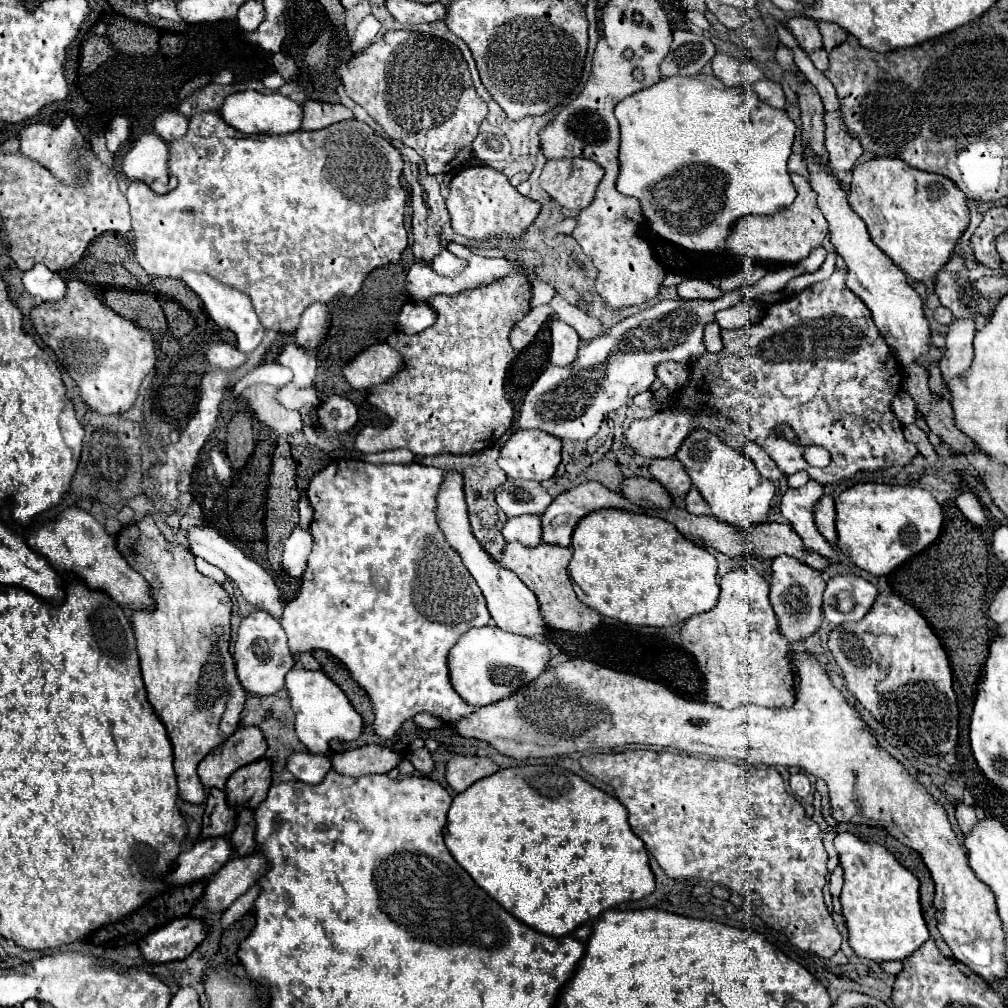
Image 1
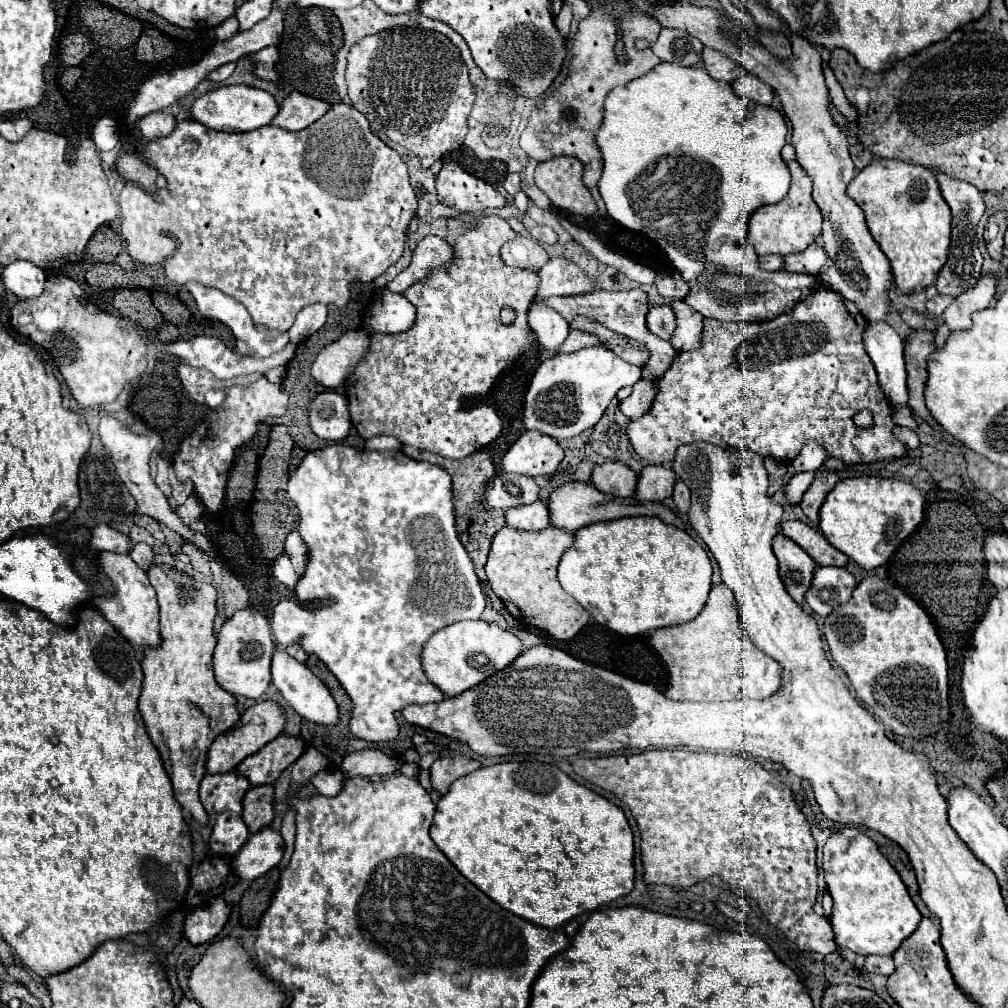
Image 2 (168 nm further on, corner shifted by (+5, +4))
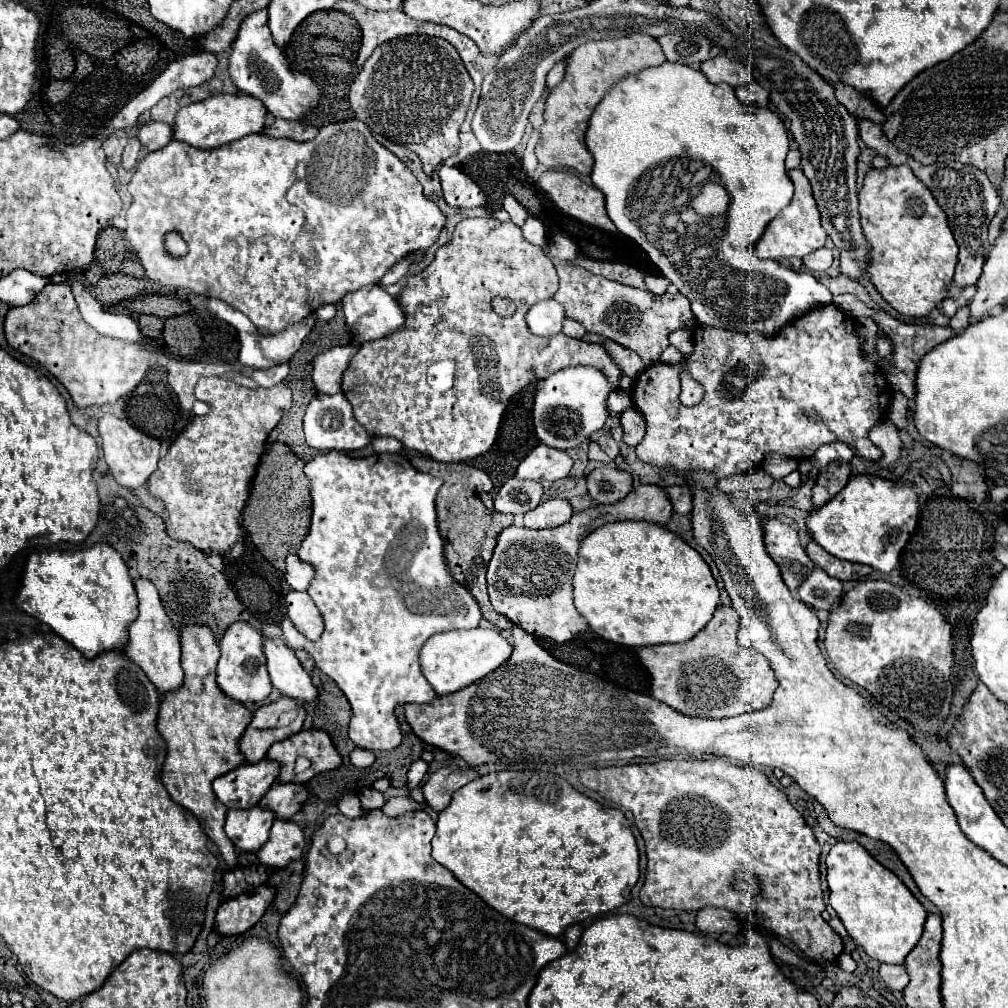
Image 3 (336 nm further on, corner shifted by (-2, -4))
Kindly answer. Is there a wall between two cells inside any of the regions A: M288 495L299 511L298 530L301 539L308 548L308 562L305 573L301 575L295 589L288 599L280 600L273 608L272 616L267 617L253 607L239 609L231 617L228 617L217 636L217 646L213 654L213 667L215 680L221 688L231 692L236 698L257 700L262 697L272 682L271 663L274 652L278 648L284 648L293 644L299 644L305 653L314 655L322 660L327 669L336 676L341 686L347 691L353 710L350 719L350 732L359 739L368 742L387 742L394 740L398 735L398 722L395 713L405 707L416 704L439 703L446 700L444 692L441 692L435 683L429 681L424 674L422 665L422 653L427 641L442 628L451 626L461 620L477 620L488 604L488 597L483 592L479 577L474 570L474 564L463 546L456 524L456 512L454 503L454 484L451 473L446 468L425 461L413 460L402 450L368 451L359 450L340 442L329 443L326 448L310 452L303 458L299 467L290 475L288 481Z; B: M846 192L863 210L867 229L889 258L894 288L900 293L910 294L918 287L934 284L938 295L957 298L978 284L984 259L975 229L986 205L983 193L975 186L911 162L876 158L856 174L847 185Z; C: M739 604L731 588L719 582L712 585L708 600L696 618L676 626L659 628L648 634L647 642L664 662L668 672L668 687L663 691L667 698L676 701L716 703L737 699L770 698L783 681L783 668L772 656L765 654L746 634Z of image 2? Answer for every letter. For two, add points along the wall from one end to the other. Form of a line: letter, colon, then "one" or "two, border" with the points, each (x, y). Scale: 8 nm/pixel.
A: two, border (270, 617), (269, 625), (277, 646)
B: two, border (935, 172), (942, 197), (950, 209), (951, 233), (946, 260), (936, 273), (934, 283)
C: one

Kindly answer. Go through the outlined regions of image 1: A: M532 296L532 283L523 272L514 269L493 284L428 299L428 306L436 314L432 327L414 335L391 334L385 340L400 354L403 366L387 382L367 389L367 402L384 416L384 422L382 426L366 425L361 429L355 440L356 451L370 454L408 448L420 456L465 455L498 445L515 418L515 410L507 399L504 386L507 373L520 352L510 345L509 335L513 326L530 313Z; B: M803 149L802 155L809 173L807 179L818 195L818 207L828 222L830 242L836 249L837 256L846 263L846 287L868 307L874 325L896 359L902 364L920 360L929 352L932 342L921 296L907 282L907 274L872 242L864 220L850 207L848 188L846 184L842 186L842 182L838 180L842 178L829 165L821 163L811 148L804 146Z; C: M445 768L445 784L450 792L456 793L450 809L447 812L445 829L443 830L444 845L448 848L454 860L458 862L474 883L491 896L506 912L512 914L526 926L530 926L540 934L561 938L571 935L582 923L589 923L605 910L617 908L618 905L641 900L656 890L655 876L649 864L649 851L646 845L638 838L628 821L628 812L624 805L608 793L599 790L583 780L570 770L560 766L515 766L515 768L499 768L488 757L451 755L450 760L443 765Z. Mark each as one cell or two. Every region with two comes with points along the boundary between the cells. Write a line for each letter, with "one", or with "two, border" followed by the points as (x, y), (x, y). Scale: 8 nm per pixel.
A: one
B: one
C: two, border (499, 769), (475, 781), (461, 792), (456, 793)

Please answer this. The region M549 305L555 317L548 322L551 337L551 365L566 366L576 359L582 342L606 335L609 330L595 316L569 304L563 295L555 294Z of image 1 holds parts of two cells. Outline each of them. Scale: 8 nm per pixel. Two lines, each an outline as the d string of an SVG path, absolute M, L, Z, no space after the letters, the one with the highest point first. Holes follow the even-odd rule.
M555 294L549 305L555 311L555 317L564 320L576 330L582 342L589 342L593 338L606 335L609 330L604 328L602 322L595 316L588 315L581 308L569 304L563 295Z
M553 317L548 322L551 337L551 365L566 366L576 359L582 341L572 326L564 320Z

